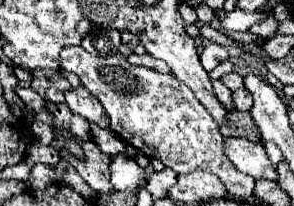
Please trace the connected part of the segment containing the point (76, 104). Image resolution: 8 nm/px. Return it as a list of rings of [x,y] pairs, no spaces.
[[[70,87],[66,93],[66,105],[70,107],[72,113],[82,115],[88,121],[98,123],[102,129],[106,129],[106,117],[104,117],[104,109],[100,105],[100,101],[84,87]]]

